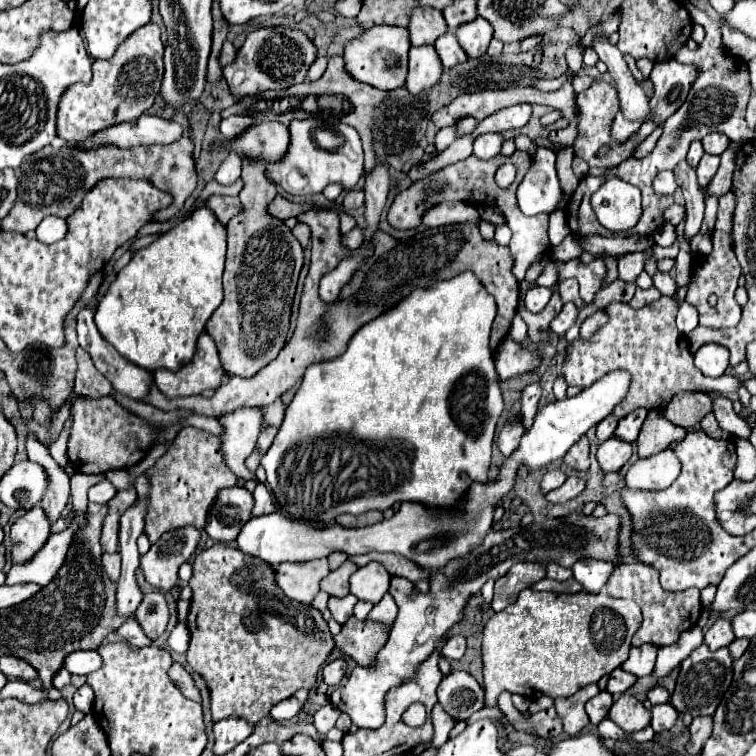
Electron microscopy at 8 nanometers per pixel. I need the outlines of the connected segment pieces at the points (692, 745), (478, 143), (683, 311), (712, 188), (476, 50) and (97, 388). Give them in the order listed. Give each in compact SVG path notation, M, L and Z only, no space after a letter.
M698 716L690 724L690 740L686 742L686 752L700 754L706 738L712 734L712 718L710 716Z
M484 134L474 140L474 156L480 160L490 160L500 154L504 144L502 134Z
M682 302L678 308L678 316L676 316L676 326L680 330L680 334L690 334L696 326L698 326L698 312L694 306L690 306L688 302Z
M732 142L730 148L720 156L722 164L720 164L716 176L712 178L712 182L706 186L706 196L724 196L730 192L732 172L734 172L734 156L742 144L744 142Z
M478 16L476 20L458 26L456 38L462 50L468 54L468 58L478 58L486 54L486 48L492 40L492 26Z
M78 347L76 352L77 372L74 380L74 396L97 399L112 392L112 384L94 368L86 350Z

